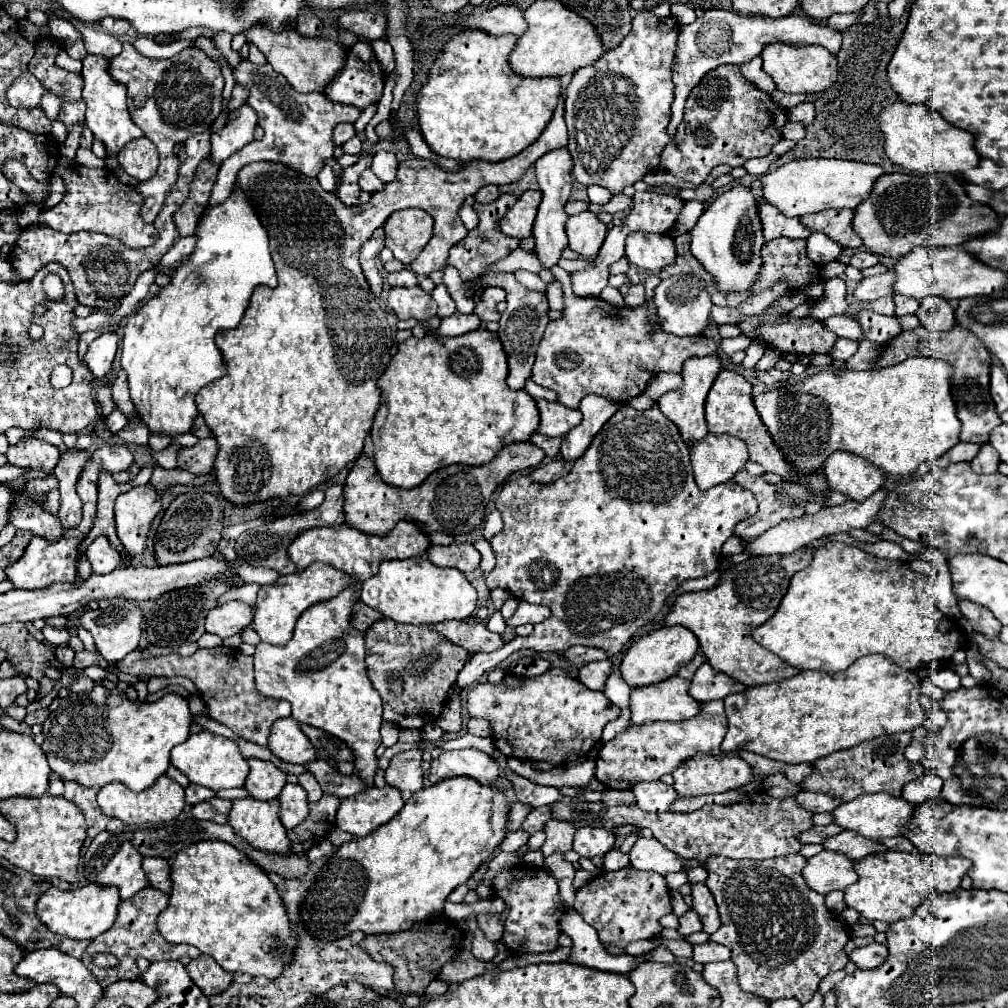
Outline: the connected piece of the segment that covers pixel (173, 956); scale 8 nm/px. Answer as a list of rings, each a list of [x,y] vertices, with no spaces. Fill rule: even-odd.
[[[147,886],[141,892],[137,892],[137,896],[123,900],[119,904],[119,914],[117,914],[115,924],[107,932],[103,932],[91,940],[91,944],[85,950],[85,956],[81,960],[97,976],[97,980],[103,984],[103,988],[111,986],[113,982],[119,982],[119,980],[135,980],[137,978],[137,958],[147,958],[149,962],[161,962],[161,960],[181,960],[183,956],[197,958],[201,954],[197,948],[189,946],[189,944],[171,944],[159,934],[155,922],[157,922],[157,916],[163,912],[163,908],[167,908],[167,902],[169,902],[169,894],[157,892],[157,888]],[[97,954],[117,956],[117,960],[119,960],[117,968],[107,968],[107,970],[97,968],[97,964],[93,964],[93,956],[97,956]]]

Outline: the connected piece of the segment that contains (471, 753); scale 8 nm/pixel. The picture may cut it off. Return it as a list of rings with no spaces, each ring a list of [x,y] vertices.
[[[465,748],[443,752],[437,760],[431,760],[429,780],[439,782],[453,776],[471,776],[481,784],[493,784],[499,776],[497,762],[485,752]]]

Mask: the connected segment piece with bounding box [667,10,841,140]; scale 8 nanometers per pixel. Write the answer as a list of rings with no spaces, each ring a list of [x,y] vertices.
[[[707,10],[701,18],[697,18],[693,24],[679,28],[679,40],[677,40],[677,54],[675,54],[675,66],[673,66],[673,84],[675,84],[675,100],[671,108],[671,122],[667,128],[669,140],[675,140],[677,126],[683,120],[685,114],[685,100],[689,92],[699,84],[699,80],[713,68],[721,64],[745,64],[753,56],[759,56],[761,50],[767,44],[783,42],[793,46],[807,46],[807,44],[819,44],[827,48],[831,54],[837,54],[841,50],[841,34],[825,24],[817,24],[815,20],[809,20],[807,16],[791,14],[783,18],[769,18],[769,16],[745,16],[735,10]]]

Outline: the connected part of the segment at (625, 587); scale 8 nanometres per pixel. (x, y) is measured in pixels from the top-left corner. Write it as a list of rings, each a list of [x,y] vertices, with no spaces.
[[[623,404],[623,406],[615,412],[615,416],[613,416],[611,420],[605,422],[605,426],[601,428],[601,432],[595,436],[595,440],[593,440],[591,446],[587,448],[587,452],[573,464],[571,472],[569,472],[565,478],[559,478],[557,482],[553,482],[553,484],[543,484],[543,486],[541,486],[541,484],[535,484],[529,476],[523,476],[523,478],[517,478],[517,480],[509,480],[509,482],[505,482],[505,484],[501,486],[501,492],[499,492],[495,504],[497,504],[497,510],[499,510],[501,516],[503,516],[505,526],[503,526],[503,530],[501,530],[495,538],[489,540],[489,542],[491,542],[491,548],[493,548],[493,552],[495,552],[495,556],[497,556],[497,564],[495,564],[495,568],[485,576],[485,584],[487,584],[489,590],[493,590],[493,588],[507,588],[507,590],[509,590],[515,598],[519,598],[519,600],[525,600],[525,602],[531,602],[531,604],[549,606],[549,608],[551,608],[551,618],[549,618],[547,622],[543,622],[543,624],[537,624],[531,636],[516,636],[499,650],[490,653],[475,654],[459,672],[456,682],[461,689],[475,685],[476,681],[481,678],[483,673],[490,672],[512,652],[520,649],[531,649],[535,650],[535,652],[563,652],[565,648],[571,648],[571,646],[577,646],[577,644],[581,644],[581,646],[597,646],[597,648],[603,648],[603,650],[607,652],[609,660],[613,660],[613,664],[615,664],[615,674],[611,676],[611,680],[607,680],[607,684],[605,684],[605,688],[603,688],[603,694],[605,694],[613,704],[617,704],[617,706],[621,708],[621,716],[619,716],[617,720],[609,722],[609,724],[605,726],[605,730],[603,730],[603,740],[613,740],[613,736],[621,734],[625,728],[631,726],[631,712],[629,712],[629,692],[631,692],[631,688],[621,680],[619,670],[617,670],[617,668],[619,668],[619,662],[621,662],[621,648],[623,648],[623,644],[625,644],[643,624],[647,624],[649,620],[653,620],[653,618],[659,614],[659,610],[663,608],[667,596],[669,596],[679,584],[683,584],[683,582],[689,580],[689,578],[707,576],[707,574],[711,574],[711,572],[717,568],[719,558],[721,558],[721,546],[723,546],[723,542],[733,534],[735,524],[737,524],[739,520],[749,518],[749,516],[753,516],[753,514],[757,512],[757,500],[755,500],[755,496],[753,496],[749,490],[741,488],[735,480],[729,480],[729,482],[725,482],[725,484],[717,484],[717,486],[713,486],[711,490],[699,490],[697,484],[695,484],[695,480],[693,480],[693,470],[691,470],[691,460],[689,460],[689,448],[687,448],[687,444],[683,442],[683,438],[681,438],[677,426],[675,426],[669,418],[665,418],[665,416],[661,414],[659,408],[651,408],[651,410],[639,412],[639,410],[629,408],[627,404]]]

